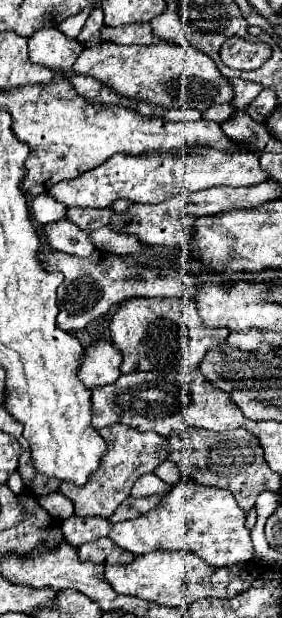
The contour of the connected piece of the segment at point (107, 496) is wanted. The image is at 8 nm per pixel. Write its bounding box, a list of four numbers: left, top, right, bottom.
[59,425,169,519]

